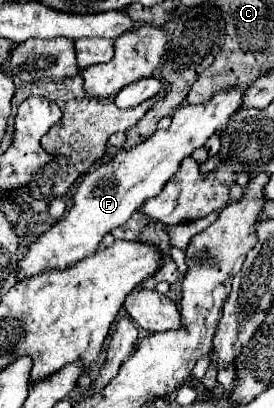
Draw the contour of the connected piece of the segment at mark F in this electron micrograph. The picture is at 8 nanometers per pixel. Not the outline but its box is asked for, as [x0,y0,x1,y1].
[19,86,247,280]

